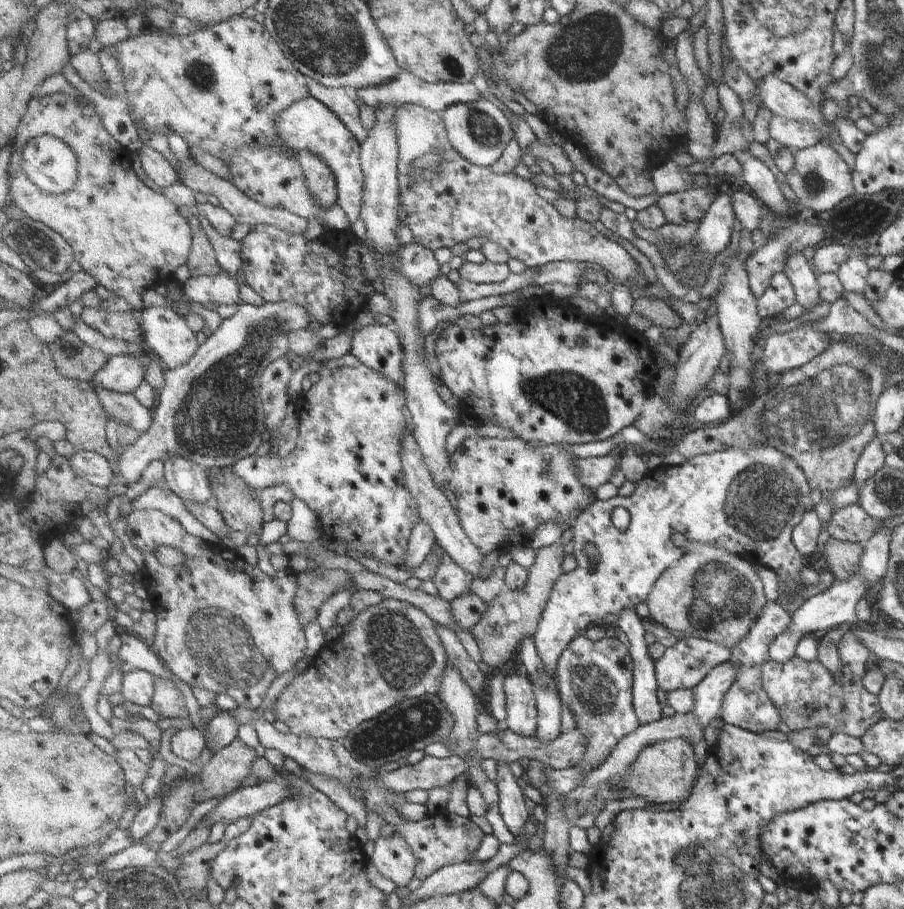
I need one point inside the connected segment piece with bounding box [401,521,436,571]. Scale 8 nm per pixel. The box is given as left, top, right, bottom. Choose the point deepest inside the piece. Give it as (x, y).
(420, 544)

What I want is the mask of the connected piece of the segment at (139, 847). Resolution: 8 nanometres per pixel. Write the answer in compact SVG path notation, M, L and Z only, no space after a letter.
M137 843L127 848L125 851L120 851L107 859L103 859L99 868L112 871L113 873L123 871L130 867L147 868L159 867L157 862L157 851L150 850L142 843Z

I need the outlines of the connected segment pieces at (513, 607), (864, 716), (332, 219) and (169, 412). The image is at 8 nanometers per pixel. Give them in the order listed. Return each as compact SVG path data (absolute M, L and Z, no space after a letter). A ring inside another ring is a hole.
M555 544L537 550L534 565L528 572L528 582L524 590L511 591L503 589L491 602L489 602L487 613L481 616L481 620L472 629L477 645L482 653L484 664L498 670L502 667L513 652L519 651L519 646L526 635L534 638L545 608L550 600L556 580L562 578L563 552L562 546Z
M845 632L837 642L836 654L840 658L840 676L833 681L831 675L818 661L804 662L793 656L787 663L778 664L769 660L760 669L762 690L778 708L781 726L787 731L814 729L817 726L827 728L831 735L843 732L847 736L859 738L874 723L884 719L876 702L876 697L862 688L862 677L869 666L876 661L875 656L852 633ZM815 704L813 712L807 712L807 706Z
M246 147L223 162L230 172L229 180L232 184L252 200L270 208L286 209L305 220L315 218L319 224L325 223L330 230L351 230L349 218L338 204L331 209L325 209L315 201L306 186L297 157L285 155L274 147Z
M287 301L267 302L260 307L239 304L236 313L221 322L219 329L207 338L189 362L164 372L166 381L160 390L159 404L153 410L153 427L117 460L113 485L127 488L135 484L153 460L163 462L171 455L188 457L207 470L231 467L243 458L255 455L259 446L267 442L267 438L272 438L260 392L263 374L275 360L284 358L291 351L288 335L307 328L309 323L308 313L301 306Z

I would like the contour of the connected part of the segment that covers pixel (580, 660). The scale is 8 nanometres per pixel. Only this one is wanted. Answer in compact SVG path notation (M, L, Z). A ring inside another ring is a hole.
M583 632L561 654L554 682L562 703L573 715L576 728L586 739L585 755L575 767L589 774L612 757L613 750L641 726L633 707L632 655L617 638L605 637L597 642L591 642Z

